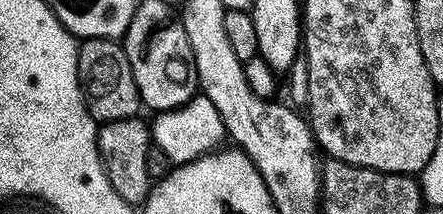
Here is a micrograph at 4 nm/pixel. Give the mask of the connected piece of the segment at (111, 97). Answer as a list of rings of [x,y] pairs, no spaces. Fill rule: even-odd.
[[[105,38],[84,41],[79,46],[79,80],[87,100],[87,111],[96,123],[134,118],[140,113],[139,89],[133,80],[127,53],[118,41]]]

